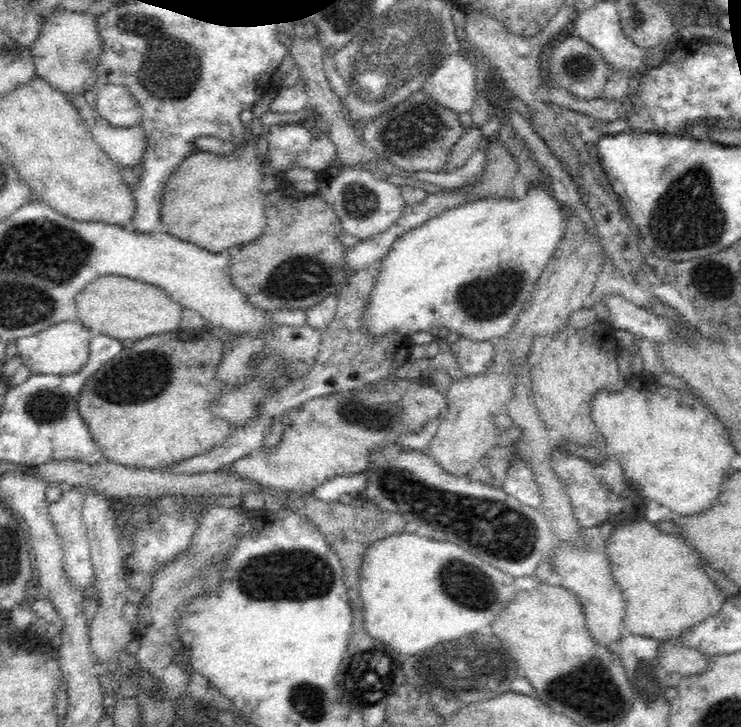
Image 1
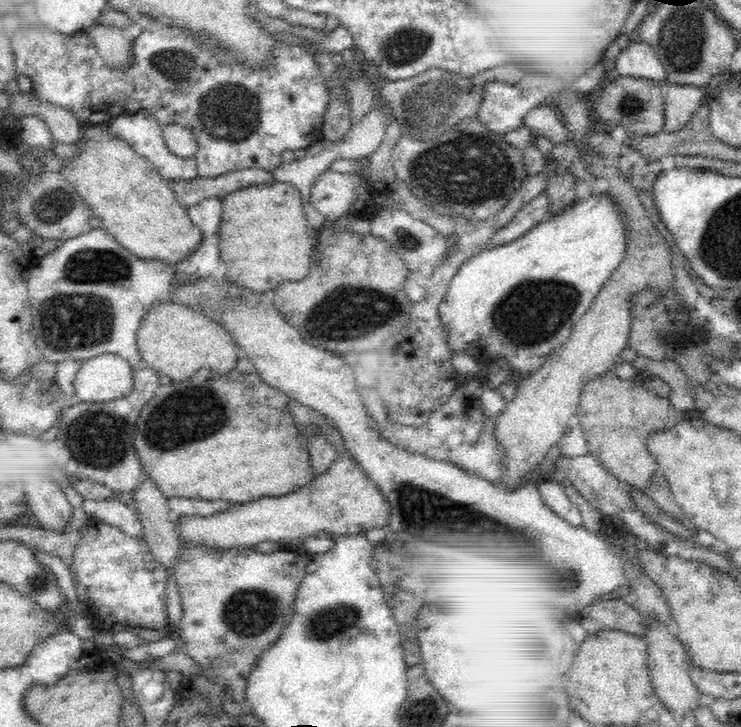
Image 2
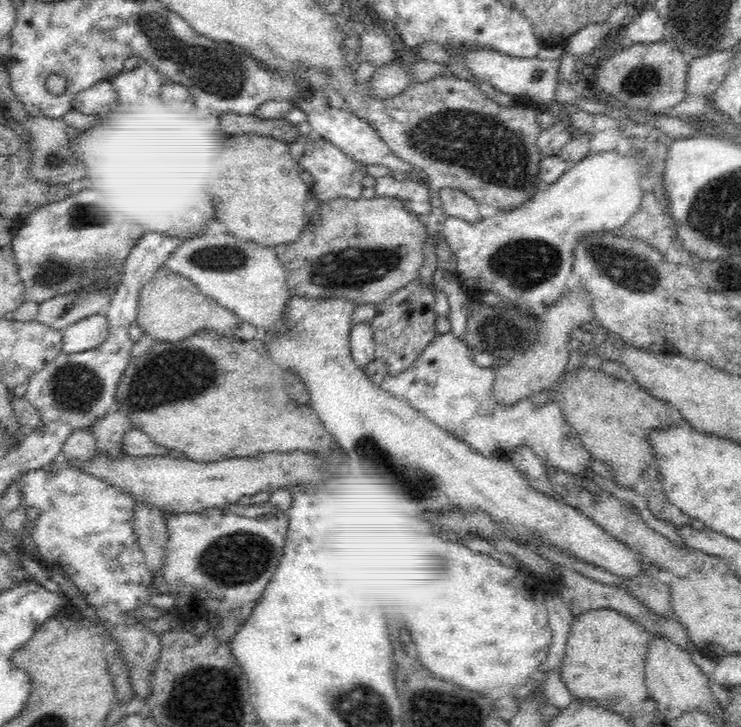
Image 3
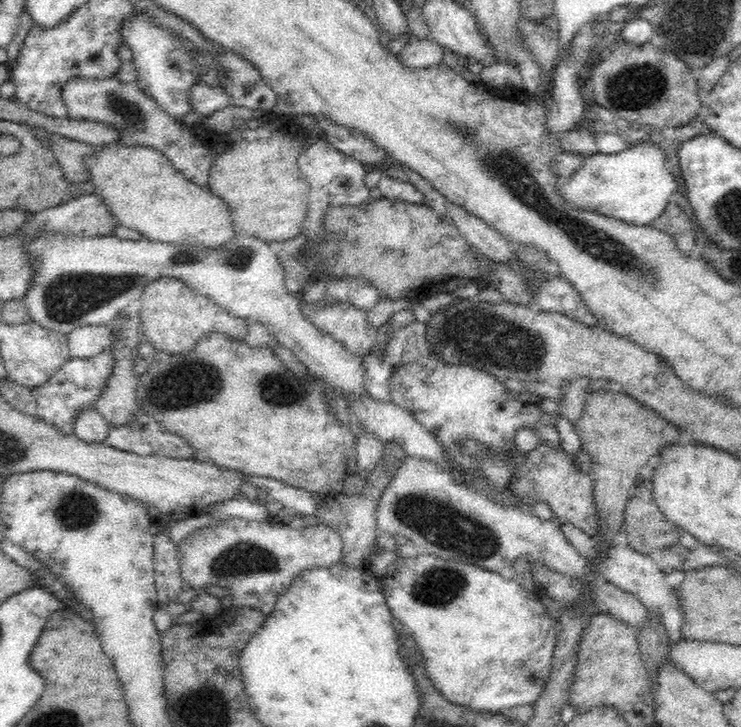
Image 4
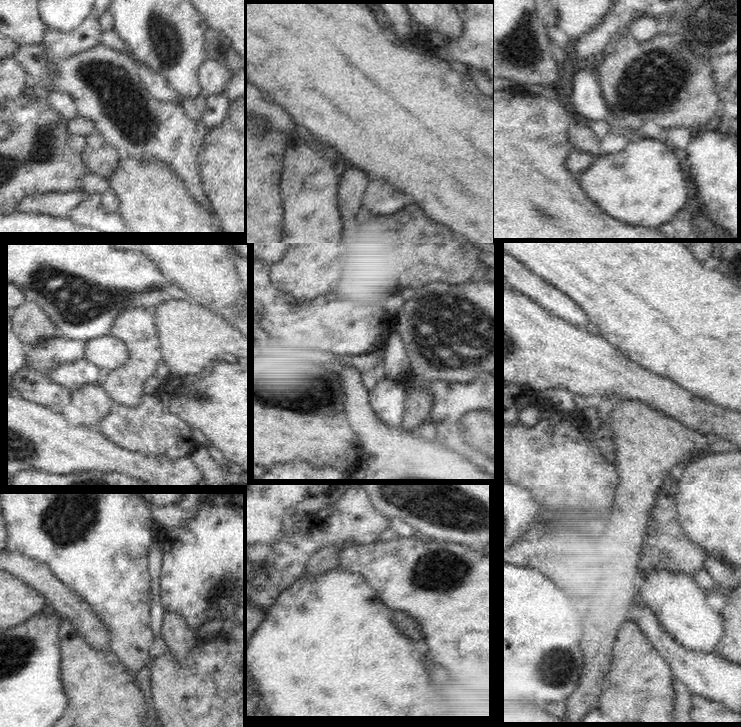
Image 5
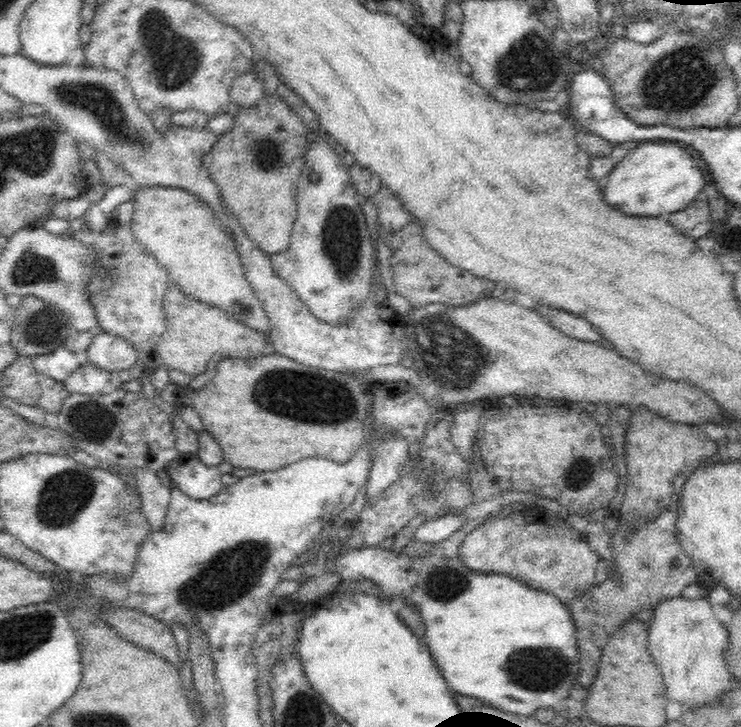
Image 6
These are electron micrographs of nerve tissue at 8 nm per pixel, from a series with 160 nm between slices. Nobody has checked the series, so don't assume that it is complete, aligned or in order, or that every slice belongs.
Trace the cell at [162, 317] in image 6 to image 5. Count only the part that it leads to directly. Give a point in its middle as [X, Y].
[137, 328]

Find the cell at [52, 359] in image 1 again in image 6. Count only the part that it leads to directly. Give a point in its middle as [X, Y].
[111, 352]

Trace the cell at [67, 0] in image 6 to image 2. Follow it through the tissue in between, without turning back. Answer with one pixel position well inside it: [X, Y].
[68, 0]

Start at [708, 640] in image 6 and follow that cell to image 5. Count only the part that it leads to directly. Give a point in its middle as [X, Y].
[681, 606]

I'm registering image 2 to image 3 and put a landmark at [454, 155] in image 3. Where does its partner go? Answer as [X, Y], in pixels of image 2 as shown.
[455, 185]

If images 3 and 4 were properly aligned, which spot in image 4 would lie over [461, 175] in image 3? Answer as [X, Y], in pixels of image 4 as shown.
[454, 171]

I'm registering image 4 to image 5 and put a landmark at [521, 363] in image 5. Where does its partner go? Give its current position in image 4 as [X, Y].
[517, 368]

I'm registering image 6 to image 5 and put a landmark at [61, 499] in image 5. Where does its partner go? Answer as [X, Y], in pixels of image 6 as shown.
[62, 490]

